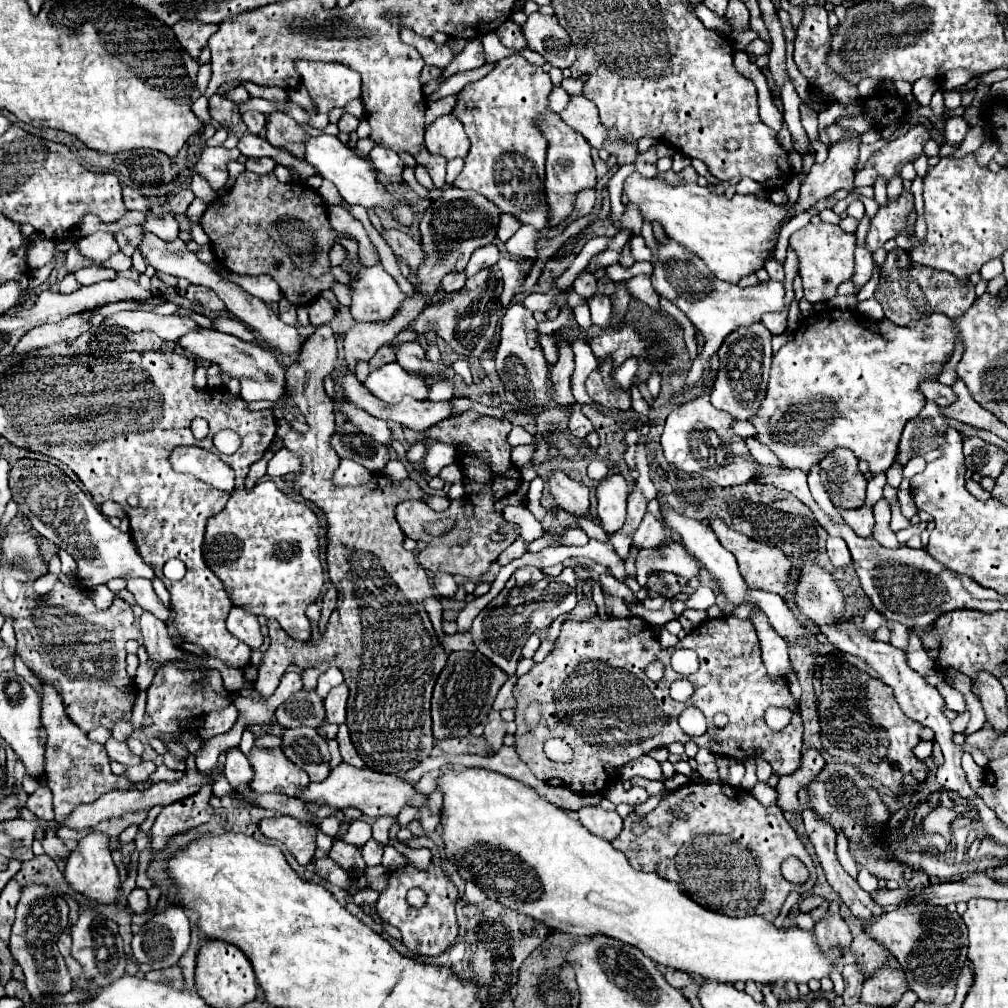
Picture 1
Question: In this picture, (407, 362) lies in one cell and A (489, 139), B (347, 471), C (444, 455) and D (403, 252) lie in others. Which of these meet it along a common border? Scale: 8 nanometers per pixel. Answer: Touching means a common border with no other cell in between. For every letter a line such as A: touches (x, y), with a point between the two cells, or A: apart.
A: apart
B: apart
C: apart
D: apart

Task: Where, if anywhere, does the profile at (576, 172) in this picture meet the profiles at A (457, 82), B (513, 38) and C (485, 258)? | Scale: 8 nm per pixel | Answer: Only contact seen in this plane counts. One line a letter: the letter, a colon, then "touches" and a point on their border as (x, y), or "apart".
A: apart
B: apart
C: apart

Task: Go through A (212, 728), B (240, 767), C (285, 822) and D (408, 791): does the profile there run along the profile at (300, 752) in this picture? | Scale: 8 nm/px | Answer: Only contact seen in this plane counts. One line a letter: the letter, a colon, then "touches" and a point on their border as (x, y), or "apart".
A: apart
B: apart
C: apart
D: touches (323, 779)

